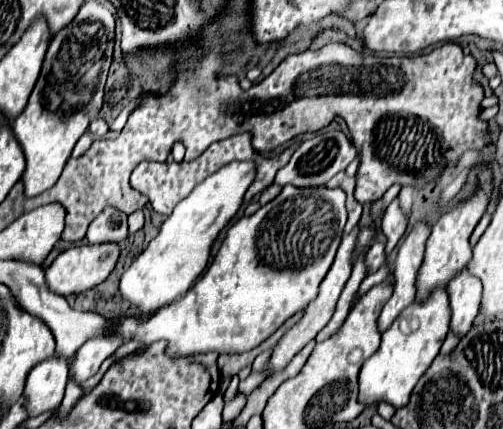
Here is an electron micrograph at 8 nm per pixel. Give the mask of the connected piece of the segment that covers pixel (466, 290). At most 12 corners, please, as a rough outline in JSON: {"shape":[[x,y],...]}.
{"shape":[[464,268],[448,282],[450,330],[466,334],[480,312],[482,282]]}

